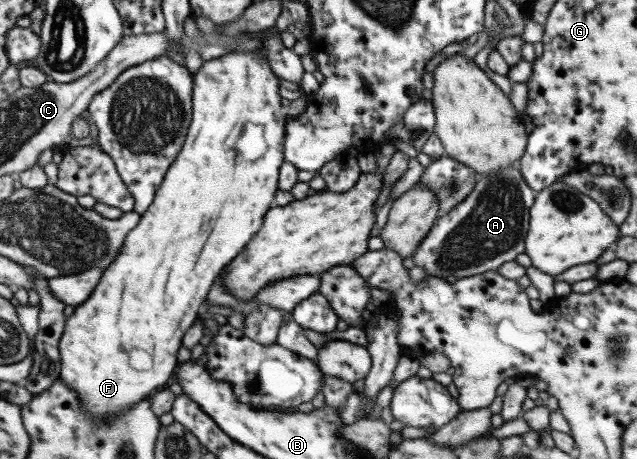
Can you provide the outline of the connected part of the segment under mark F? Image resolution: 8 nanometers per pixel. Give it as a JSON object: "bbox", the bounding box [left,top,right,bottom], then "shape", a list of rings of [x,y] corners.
{"bbox":[59,43,287,426],"shape":[[[260,43],[259,49],[248,48],[241,53],[231,52],[205,61],[202,67],[193,74],[192,121],[188,133],[186,133],[184,145],[176,156],[176,161],[170,165],[170,169],[166,172],[166,176],[160,188],[157,189],[153,202],[149,205],[146,213],[141,215],[136,227],[126,235],[118,257],[104,269],[102,277],[90,297],[75,308],[72,315],[66,320],[59,341],[59,354],[61,355],[59,381],[67,389],[77,394],[77,399],[81,404],[79,407],[85,410],[90,420],[97,420],[106,426],[107,422],[110,422],[117,414],[130,410],[135,404],[146,400],[150,395],[154,395],[166,387],[168,379],[175,375],[179,363],[177,355],[182,346],[184,334],[196,321],[200,305],[203,305],[208,292],[214,285],[214,279],[219,276],[220,271],[223,271],[224,265],[228,265],[239,252],[245,249],[246,244],[255,236],[254,233],[262,226],[268,209],[274,206],[274,195],[278,191],[279,169],[285,162],[283,151],[287,115],[282,113],[279,77],[272,72],[272,66],[268,64],[266,53],[263,43]]]}

